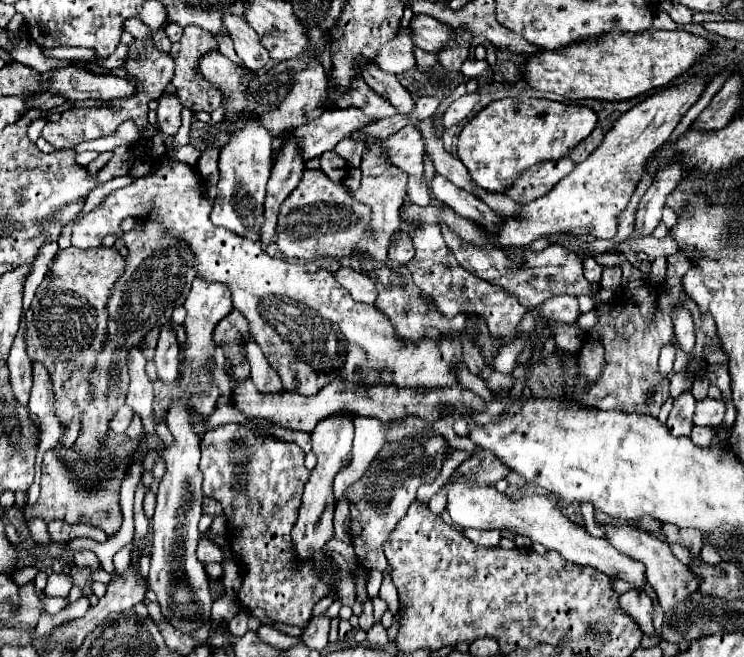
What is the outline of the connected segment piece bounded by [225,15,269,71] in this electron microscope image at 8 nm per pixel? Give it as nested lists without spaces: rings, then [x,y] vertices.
[[[225,15],[225,29],[229,31],[235,51],[247,69],[257,71],[267,65],[269,53],[265,51],[265,47],[261,47],[253,27],[249,27],[249,23],[245,23],[245,17]]]

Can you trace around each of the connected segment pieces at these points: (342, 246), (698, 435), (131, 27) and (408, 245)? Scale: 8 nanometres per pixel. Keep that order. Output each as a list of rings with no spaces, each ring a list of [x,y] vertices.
[[[305,169],[301,183],[293,189],[293,193],[283,201],[277,221],[277,247],[287,261],[315,261],[321,257],[345,259],[353,257],[355,247],[361,239],[373,239],[373,231],[369,231],[369,207],[365,203],[357,203],[357,199],[345,189],[345,185],[331,181],[323,175],[321,169]]]
[[[693,427],[691,431],[691,441],[699,447],[709,447],[709,445],[715,445],[715,433],[713,433],[713,427]]]
[[[129,17],[129,19],[123,21],[123,31],[129,31],[133,37],[145,37],[145,35],[151,35],[151,33],[149,33],[149,27],[147,27],[143,21],[135,19],[135,17]]]
[[[407,237],[399,239],[397,243],[393,243],[393,245],[389,247],[389,259],[395,261],[395,263],[401,263],[401,265],[407,265],[407,263],[413,259],[413,255],[415,255],[413,243],[411,243]]]

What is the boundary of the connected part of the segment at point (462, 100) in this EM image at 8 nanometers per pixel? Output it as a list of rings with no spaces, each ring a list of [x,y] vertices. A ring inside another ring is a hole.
[[[475,91],[475,93],[467,93],[467,95],[463,95],[463,97],[459,97],[459,99],[455,99],[449,107],[447,107],[447,111],[445,111],[445,115],[443,115],[443,127],[453,127],[453,125],[457,125],[457,123],[461,123],[471,111],[473,111],[473,107],[479,103],[479,93]]]

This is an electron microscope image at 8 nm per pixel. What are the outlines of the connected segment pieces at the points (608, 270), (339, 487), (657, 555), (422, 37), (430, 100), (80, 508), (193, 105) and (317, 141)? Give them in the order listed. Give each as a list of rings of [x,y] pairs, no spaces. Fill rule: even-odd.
[[[615,265],[615,267],[605,267],[603,271],[603,281],[601,281],[601,287],[617,289],[621,285],[621,267]]]
[[[357,417],[357,419],[353,419],[353,423],[355,423],[353,461],[351,461],[349,467],[339,471],[333,479],[335,503],[341,501],[341,497],[347,493],[349,485],[357,483],[361,479],[361,475],[365,475],[365,471],[369,469],[373,457],[377,455],[377,451],[387,441],[387,433],[389,433],[387,429],[383,429],[385,423],[381,423],[381,419]]]
[[[627,525],[621,529],[607,527],[607,537],[613,543],[613,547],[617,547],[621,553],[625,553],[625,555],[629,555],[629,557],[633,557],[645,565],[645,577],[651,583],[651,587],[655,589],[659,605],[663,607],[663,611],[673,611],[673,607],[677,607],[679,603],[689,599],[691,593],[697,591],[699,581],[691,575],[689,567],[685,567],[679,559],[675,559],[675,555],[671,553],[671,547],[667,543],[663,543],[661,539],[641,531],[635,525]]]
[[[415,15],[411,21],[413,43],[425,51],[439,53],[441,47],[449,47],[453,41],[453,29],[429,15]]]
[[[419,97],[419,101],[417,101],[417,107],[413,109],[413,113],[411,113],[411,117],[415,117],[415,119],[423,119],[423,117],[433,117],[433,113],[437,111],[437,107],[439,107],[439,101],[437,101],[437,97]]]
[[[53,449],[43,455],[41,463],[41,495],[35,505],[23,505],[23,519],[29,525],[33,519],[43,519],[45,523],[61,519],[65,523],[85,523],[103,529],[109,537],[117,533],[117,529],[123,523],[121,507],[119,507],[119,489],[125,475],[127,463],[117,461],[113,469],[103,469],[99,479],[93,483],[87,483],[85,479],[77,477],[73,467],[69,467]]]
[[[187,25],[183,29],[183,37],[177,43],[173,43],[173,47],[171,47],[171,57],[175,61],[175,77],[173,77],[171,83],[179,91],[179,95],[183,99],[183,105],[189,107],[193,113],[197,113],[197,111],[211,113],[221,105],[221,93],[197,73],[199,59],[213,49],[217,49],[217,43],[215,43],[213,35],[209,35],[209,31],[205,31],[203,27],[197,27],[197,25]]]
[[[347,107],[345,111],[333,109],[313,119],[313,123],[297,127],[295,135],[301,139],[301,153],[307,161],[323,155],[325,151],[333,151],[341,139],[353,137],[355,131],[361,131],[371,123],[377,123],[377,119],[369,119],[369,115],[357,111],[357,107]]]

